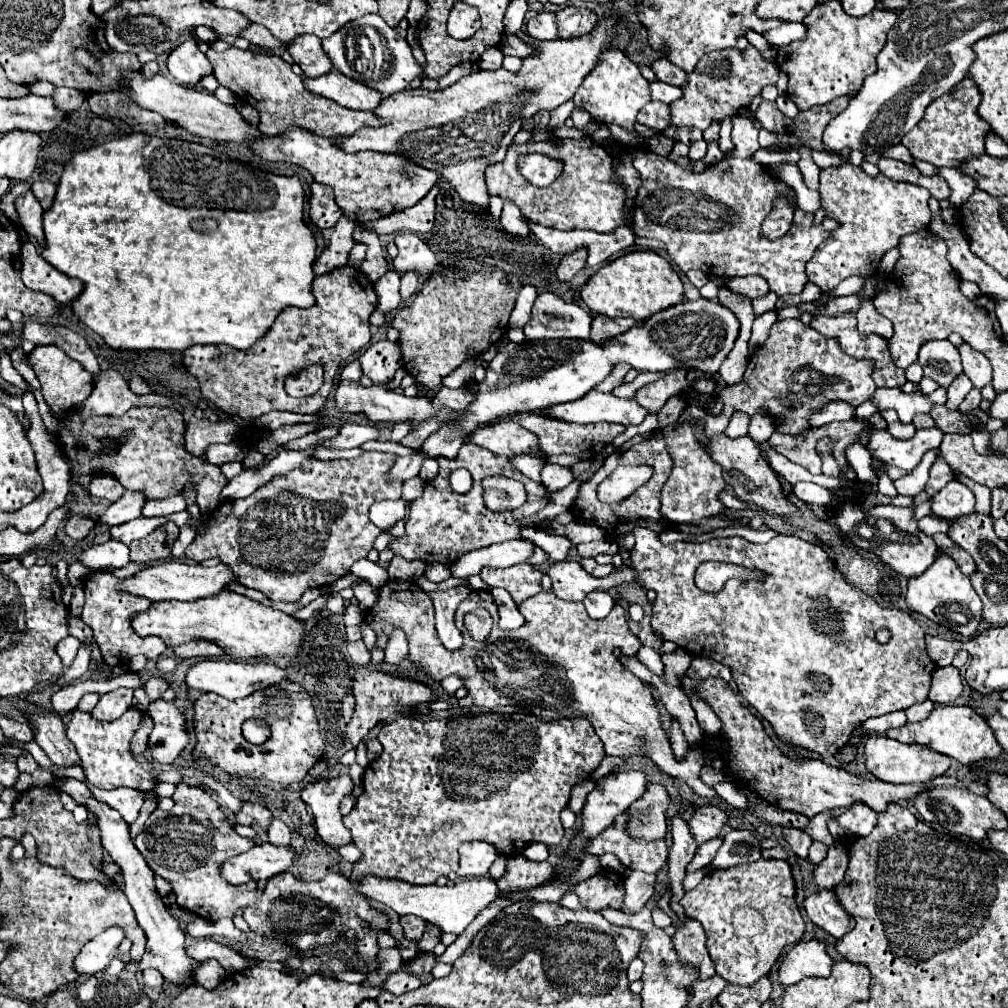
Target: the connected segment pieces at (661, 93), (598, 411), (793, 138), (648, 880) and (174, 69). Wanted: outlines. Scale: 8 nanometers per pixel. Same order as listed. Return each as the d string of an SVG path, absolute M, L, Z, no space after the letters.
M651 81L649 83L649 91L651 91L651 99L653 101L663 101L663 103L673 103L675 99L681 97L681 89L663 81Z
M593 391L589 397L581 397L581 401L569 401L567 405L553 405L541 411L529 411L513 415L511 419L521 421L523 417L545 417L545 419L559 419L571 423L621 423L621 425L639 425L647 411L635 399L619 399L609 393Z
M843 95L843 97L837 97L837 99L833 99L831 103L825 103L825 105L815 105L815 107L811 107L811 109L807 109L807 111L799 111L799 115L797 117L793 117L793 119L789 119L789 117L785 117L777 107L775 107L775 103L761 103L759 105L759 109L757 109L757 119L761 121L761 125L769 131L769 133L773 133L775 137L777 137L777 147L779 149L791 149L791 147L799 147L799 145L807 145L809 149L813 149L813 151L823 151L823 153L827 153L825 151L825 147L823 147L823 131L825 131L825 127L829 125L829 121L833 119L833 117L837 117L839 113L841 113L841 109L845 109L847 105L849 105L849 101L853 99L853 95L849 97L849 95Z
M627 869L623 875L623 881L625 881L625 899L623 899L621 911L629 915L639 913L655 893L657 875Z
M189 39L181 43L173 55L167 59L169 73L175 77L181 85L199 85L199 81L207 75L211 75L211 65L205 53L199 51L197 41Z

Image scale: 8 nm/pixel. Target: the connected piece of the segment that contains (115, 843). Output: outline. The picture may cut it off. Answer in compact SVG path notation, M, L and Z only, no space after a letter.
M61 777L61 783L59 783L59 791L65 791L69 793L71 797L75 797L77 803L83 803L87 805L89 811L93 811L97 815L97 821L99 821L99 827L101 827L101 841L105 845L105 851L113 857L113 861L121 867L123 871L123 891L137 915L137 923L139 927L145 931L147 935L147 949L145 949L145 955L143 959L137 964L127 964L125 970L136 973L143 971L148 967L153 969L159 969L163 973L163 977L171 983L191 983L191 975L193 975L193 969L199 965L199 961L193 961L189 959L189 955L185 953L185 935L179 927L179 921L167 911L167 905L163 903L163 899L157 895L157 889L155 889L155 879L153 879L153 871L149 869L149 865L145 863L145 859L141 857L141 853L137 851L137 847L133 845L133 839L129 837L129 827L127 823L123 821L123 817L111 809L109 805L101 803L101 801L95 801L95 797L91 795L89 787L77 779L71 779L71 777Z

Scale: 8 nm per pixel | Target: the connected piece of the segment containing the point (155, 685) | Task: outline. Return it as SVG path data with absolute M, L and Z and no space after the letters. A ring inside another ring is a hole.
M163 675L151 677L151 679L147 681L147 685L145 685L145 691L147 691L149 701L157 701L157 699L161 697L161 693L163 693L167 687L169 687L169 685L167 685L167 681L165 681Z

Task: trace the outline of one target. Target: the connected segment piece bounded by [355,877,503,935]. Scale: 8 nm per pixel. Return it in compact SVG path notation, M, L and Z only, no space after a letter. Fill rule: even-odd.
M369 877L361 885L355 885L355 889L361 891L369 899L385 903L387 907L391 907L399 915L409 915L409 913L417 915L417 917L441 927L443 933L453 933L453 935L461 935L467 929L467 925L477 917L477 913L487 909L489 903L493 903L495 899L503 897L497 883L489 877L465 879L465 881L459 881L451 887L449 885L445 885L445 887L439 887L439 885L409 885L409 883L403 883L403 881L383 881L379 877Z

